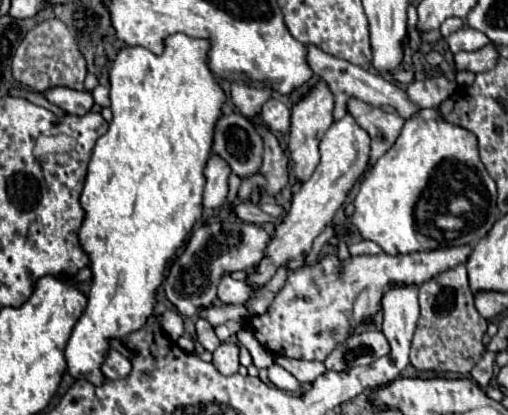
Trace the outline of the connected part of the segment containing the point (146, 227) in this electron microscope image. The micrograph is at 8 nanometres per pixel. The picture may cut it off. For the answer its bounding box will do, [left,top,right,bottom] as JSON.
[66,33,224,387]

